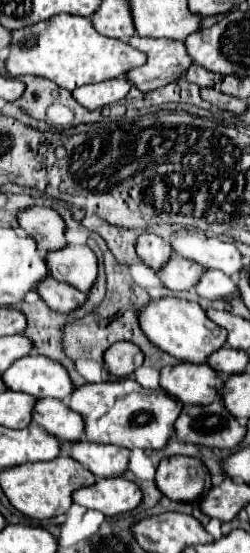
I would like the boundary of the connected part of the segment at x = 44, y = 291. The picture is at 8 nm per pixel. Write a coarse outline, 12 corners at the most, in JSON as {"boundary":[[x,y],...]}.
{"boundary":[[45,279],[25,302],[43,301],[57,313],[71,313],[87,301],[75,287]]}

